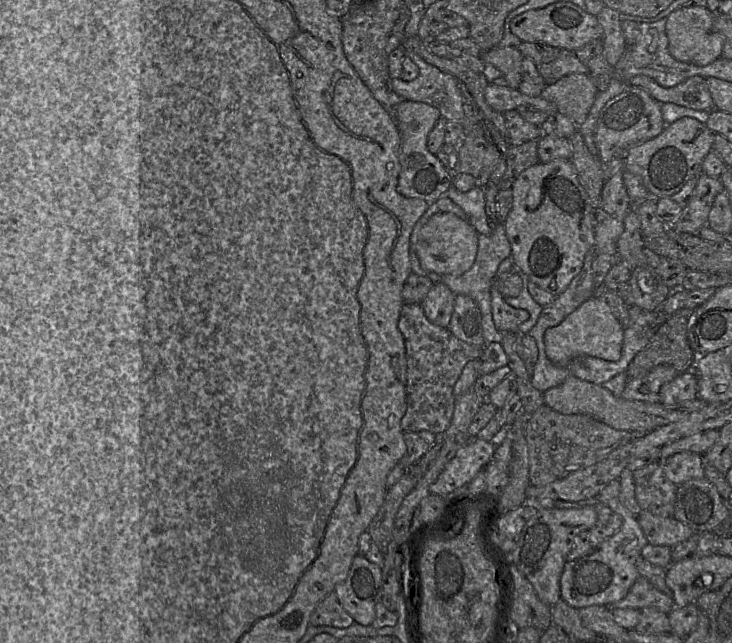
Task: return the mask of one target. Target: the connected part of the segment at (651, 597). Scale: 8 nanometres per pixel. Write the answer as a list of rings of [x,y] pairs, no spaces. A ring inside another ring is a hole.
[[[639,576],[625,597],[608,607],[611,610],[615,608],[654,607],[669,614],[674,608],[674,601],[671,596],[657,590],[645,577]]]

